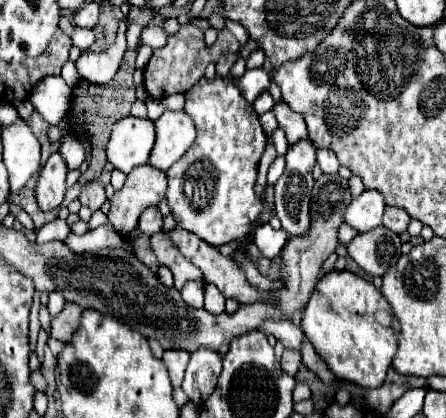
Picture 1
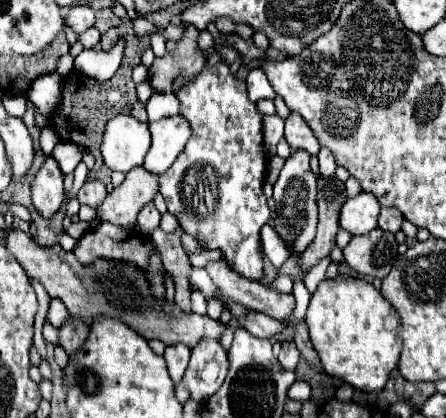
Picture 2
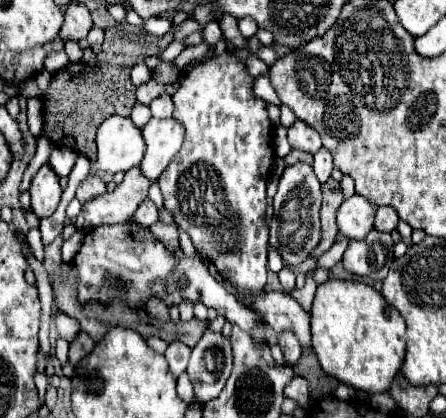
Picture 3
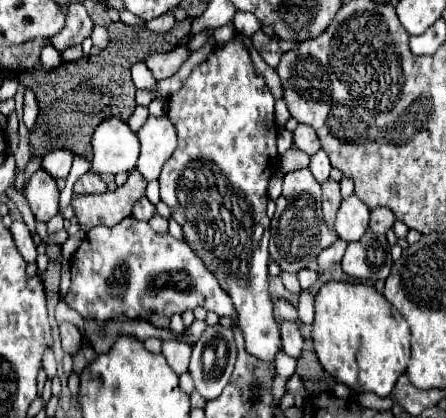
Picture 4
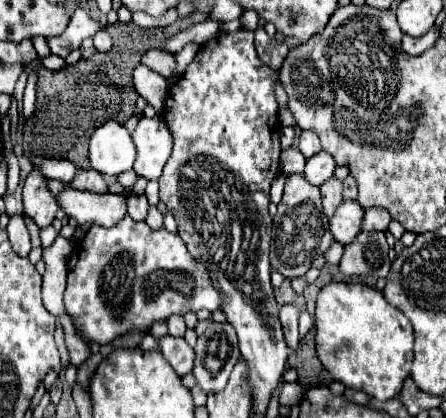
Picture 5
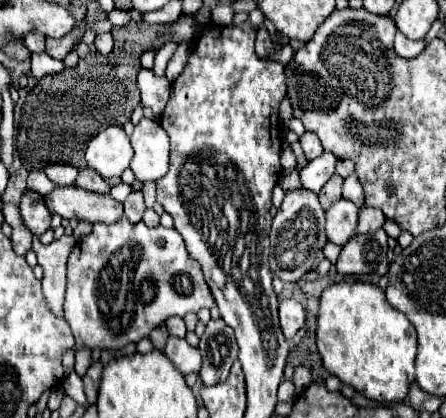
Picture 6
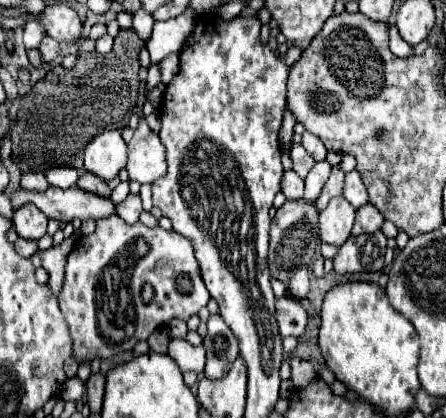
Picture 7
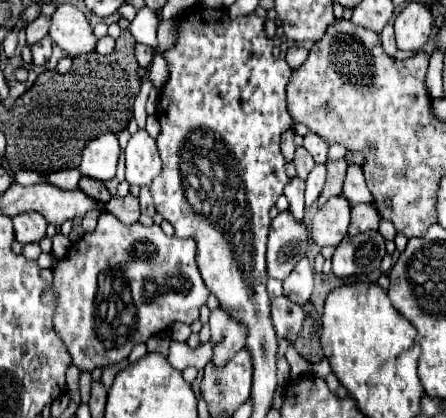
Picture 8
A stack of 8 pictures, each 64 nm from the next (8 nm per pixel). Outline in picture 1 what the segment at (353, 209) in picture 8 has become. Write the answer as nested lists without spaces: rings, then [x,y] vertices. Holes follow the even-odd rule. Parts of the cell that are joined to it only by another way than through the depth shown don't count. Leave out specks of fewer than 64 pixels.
[[[392,206],[384,210],[384,220],[382,220],[382,224],[384,224],[388,230],[392,230],[392,232],[396,232],[396,234],[406,232],[408,222],[410,222],[410,218],[408,218],[408,214],[406,214],[404,210],[392,208]]]

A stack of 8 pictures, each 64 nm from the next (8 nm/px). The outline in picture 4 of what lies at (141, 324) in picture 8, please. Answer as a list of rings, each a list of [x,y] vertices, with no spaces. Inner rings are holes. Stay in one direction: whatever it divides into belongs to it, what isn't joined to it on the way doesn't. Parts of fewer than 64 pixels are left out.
[[[124,218],[120,224],[112,228],[106,226],[92,228],[82,240],[80,248],[74,252],[70,260],[70,272],[72,272],[72,282],[64,300],[82,318],[96,320],[100,332],[104,332],[108,320],[116,320],[120,316],[126,320],[140,320],[140,318],[150,320],[152,314],[170,318],[172,314],[184,314],[186,310],[194,310],[198,306],[216,312],[218,316],[230,316],[230,318],[236,316],[230,296],[220,288],[216,276],[208,272],[206,264],[190,250],[186,242],[176,240],[170,234],[158,234],[148,226],[148,222],[138,222],[134,218]]]

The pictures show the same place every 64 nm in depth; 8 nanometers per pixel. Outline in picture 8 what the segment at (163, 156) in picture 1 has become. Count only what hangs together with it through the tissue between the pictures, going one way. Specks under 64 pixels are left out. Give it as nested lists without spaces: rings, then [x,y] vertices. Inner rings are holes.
[[[138,130],[126,146],[126,182],[136,186],[150,186],[160,174],[162,162],[156,148],[156,140]]]

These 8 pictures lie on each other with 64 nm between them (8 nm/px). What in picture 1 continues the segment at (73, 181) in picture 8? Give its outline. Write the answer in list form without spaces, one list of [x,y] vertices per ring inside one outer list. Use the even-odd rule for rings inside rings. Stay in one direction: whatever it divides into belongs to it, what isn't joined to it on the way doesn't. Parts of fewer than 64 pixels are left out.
[[[64,136],[60,140],[58,152],[60,152],[60,156],[64,156],[68,170],[76,170],[84,162],[84,146],[74,136]]]

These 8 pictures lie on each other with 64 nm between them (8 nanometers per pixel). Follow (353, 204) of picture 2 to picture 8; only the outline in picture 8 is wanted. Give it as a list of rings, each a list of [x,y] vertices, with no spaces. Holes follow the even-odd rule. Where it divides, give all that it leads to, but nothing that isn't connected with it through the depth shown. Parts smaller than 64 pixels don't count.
[[[344,196],[330,198],[312,218],[310,238],[314,244],[322,246],[338,246],[346,236],[350,224],[350,204]]]

